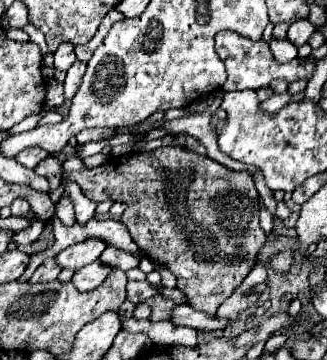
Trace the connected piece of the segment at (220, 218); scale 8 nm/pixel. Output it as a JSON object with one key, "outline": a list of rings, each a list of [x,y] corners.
{"outline":[[[161,146],[153,152],[129,152],[113,158],[109,162],[109,170],[105,162],[91,170],[63,172],[63,178],[77,182],[83,194],[93,202],[113,200],[127,204],[121,220],[129,228],[139,250],[151,262],[169,268],[177,278],[177,288],[189,298],[189,304],[211,316],[251,272],[257,254],[267,240],[259,226],[259,200],[253,178],[247,172],[233,172],[207,156],[193,154],[183,148]]]}

